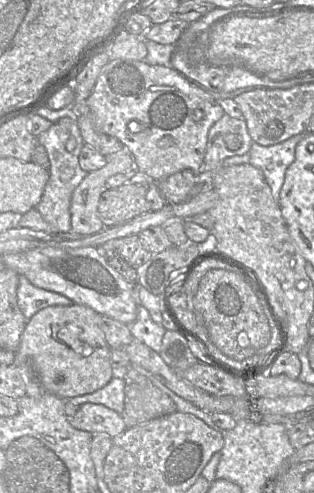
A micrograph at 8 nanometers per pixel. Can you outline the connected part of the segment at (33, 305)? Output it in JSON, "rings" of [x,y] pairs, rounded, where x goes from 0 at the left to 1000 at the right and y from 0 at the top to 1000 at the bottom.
{"rings":[[[61,560],[54,615],[83,649],[137,625],[232,617],[220,604],[188,594],[108,580],[76,560]]]}

